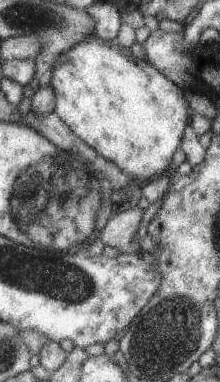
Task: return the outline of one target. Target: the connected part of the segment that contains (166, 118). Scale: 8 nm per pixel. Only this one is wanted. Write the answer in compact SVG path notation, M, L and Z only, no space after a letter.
M99 35L91 37L87 41L81 41L77 45L71 45L71 49L67 49L65 53L59 55L59 59L55 61L53 65L53 74L51 87L53 87L53 93L55 93L56 109L54 110L61 120L72 133L75 133L84 143L87 143L92 149L95 149L99 155L103 155L105 159L109 159L111 163L115 163L119 169L127 171L129 175L133 175L135 183L143 184L151 181L158 176L167 174L168 167L173 165L173 155L181 146L183 141L183 135L185 129L189 125L189 103L187 103L187 97L185 97L185 91L179 88L171 79L168 79L161 71L158 71L151 63L148 63L146 59L137 59L131 53L131 49L122 47L117 41L106 41L101 39Z

